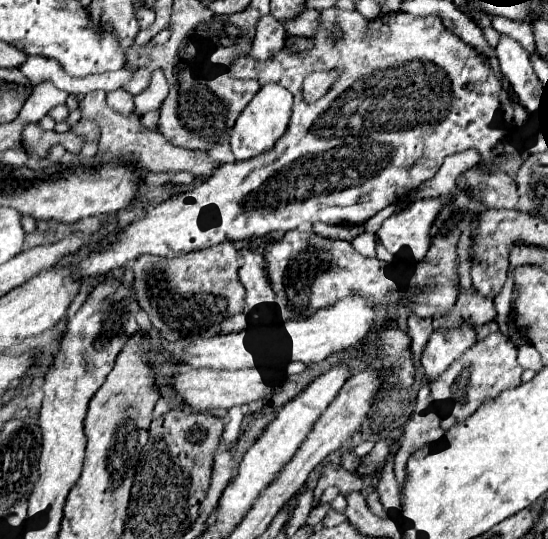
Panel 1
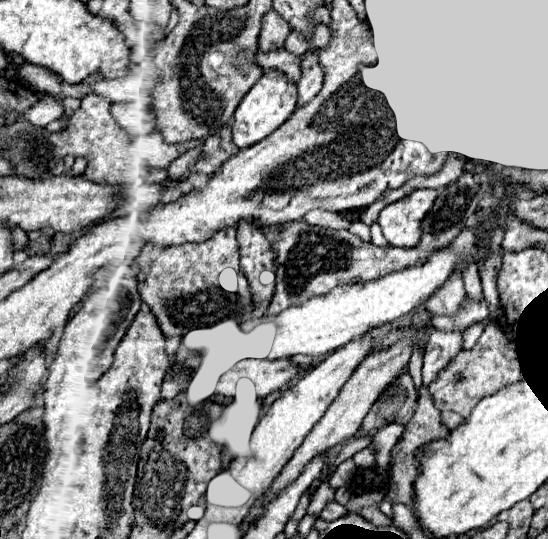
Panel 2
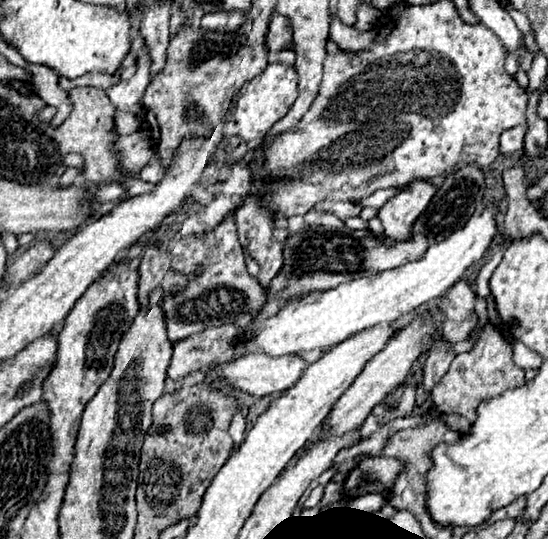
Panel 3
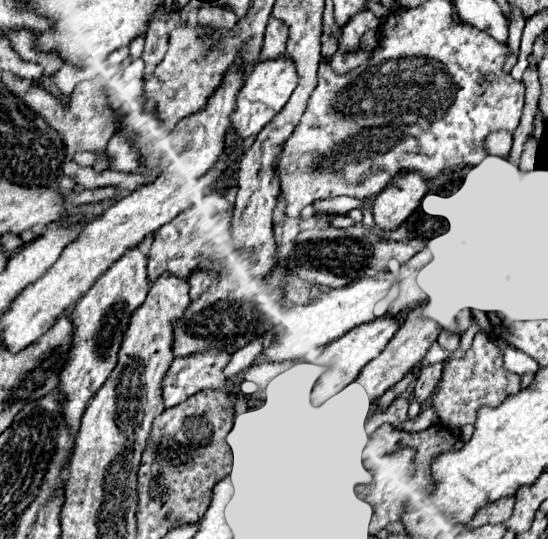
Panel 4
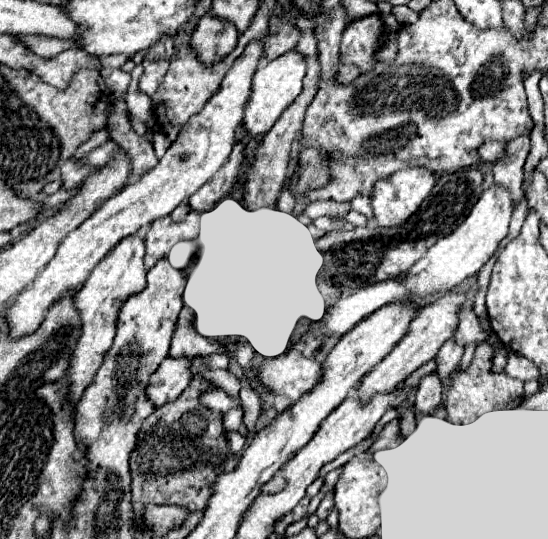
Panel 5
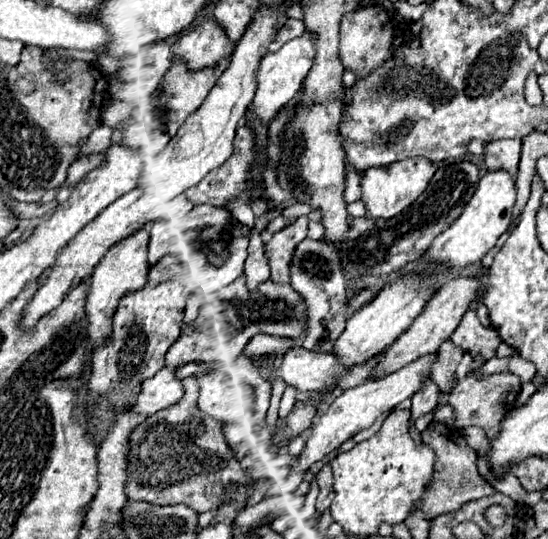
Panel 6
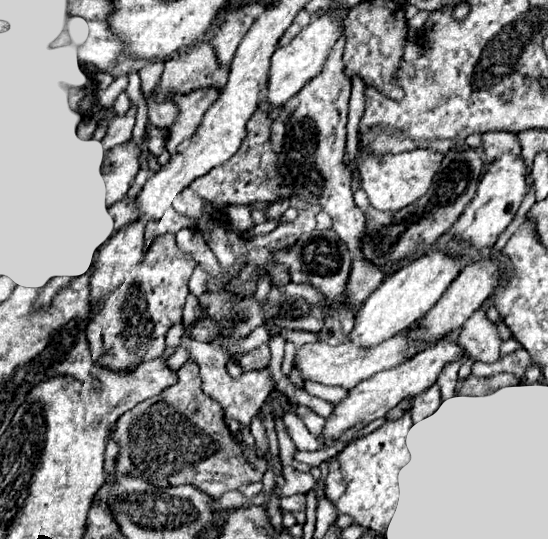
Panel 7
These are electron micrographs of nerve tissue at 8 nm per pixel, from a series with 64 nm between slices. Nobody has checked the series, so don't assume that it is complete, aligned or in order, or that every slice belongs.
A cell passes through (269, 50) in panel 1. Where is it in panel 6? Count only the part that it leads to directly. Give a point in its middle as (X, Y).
(292, 29)

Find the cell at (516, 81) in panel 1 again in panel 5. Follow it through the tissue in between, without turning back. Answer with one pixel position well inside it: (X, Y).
(473, 3)

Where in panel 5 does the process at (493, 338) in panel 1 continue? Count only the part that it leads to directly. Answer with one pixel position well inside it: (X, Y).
(475, 395)

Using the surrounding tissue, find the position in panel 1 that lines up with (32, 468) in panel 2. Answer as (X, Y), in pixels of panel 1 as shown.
(33, 460)

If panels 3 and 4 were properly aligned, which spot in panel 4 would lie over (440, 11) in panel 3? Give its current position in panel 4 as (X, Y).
(433, 14)

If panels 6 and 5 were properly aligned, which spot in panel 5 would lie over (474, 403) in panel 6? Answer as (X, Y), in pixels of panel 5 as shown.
(476, 408)

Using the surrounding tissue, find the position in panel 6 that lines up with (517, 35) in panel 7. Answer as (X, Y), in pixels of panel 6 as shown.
(510, 40)

